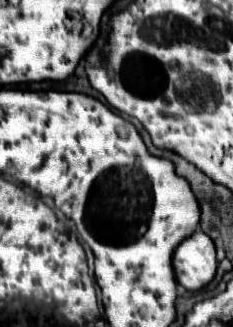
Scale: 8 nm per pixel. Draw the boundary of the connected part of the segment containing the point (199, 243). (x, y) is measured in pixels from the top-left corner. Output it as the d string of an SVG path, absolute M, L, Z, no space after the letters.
M201 230L187 236L173 252L173 270L177 282L187 290L209 284L217 270L213 240Z

